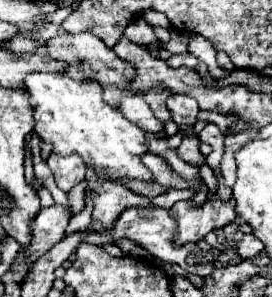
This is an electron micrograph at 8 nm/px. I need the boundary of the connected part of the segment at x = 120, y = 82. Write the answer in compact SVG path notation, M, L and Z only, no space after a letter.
M59 34L51 40L47 40L45 50L49 54L49 58L53 60L61 60L65 62L65 66L77 66L81 68L89 78L97 80L103 86L103 98L109 106L117 108L121 102L123 94L129 94L129 82L133 80L133 66L129 62L123 62L121 58L115 56L115 52L111 48L107 48L101 38L97 38L95 34Z

